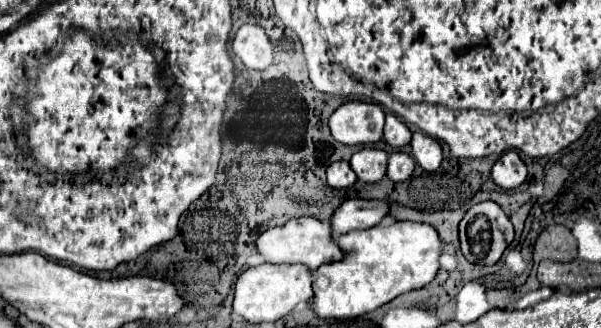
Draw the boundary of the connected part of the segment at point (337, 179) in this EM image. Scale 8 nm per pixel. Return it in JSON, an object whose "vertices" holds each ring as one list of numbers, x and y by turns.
{"vertices":[[335,161,327,167,327,183,333,189,343,189,343,187,351,187,357,181,349,161]]}

